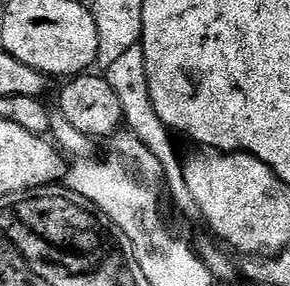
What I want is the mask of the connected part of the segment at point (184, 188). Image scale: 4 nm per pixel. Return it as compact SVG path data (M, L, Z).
M141 44L130 47L124 54L119 56L110 67L104 70L104 76L110 87L113 87L115 94L118 95L119 102L123 105L123 115L125 126L131 136L148 152L149 158L156 164L158 163L164 177L164 187L168 191L176 205L176 209L185 217L186 220L196 220L197 223L203 222L204 216L194 203L194 197L190 192L190 187L186 184L184 175L184 166L181 158L178 159L174 147L173 134L171 130L165 127L158 113L153 109L153 103L150 99L149 83L146 80L145 53Z

